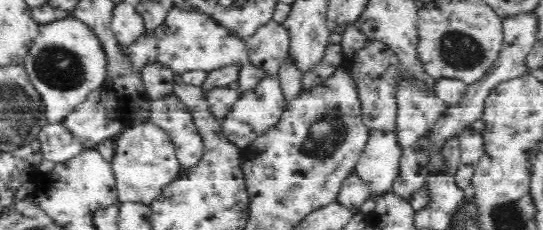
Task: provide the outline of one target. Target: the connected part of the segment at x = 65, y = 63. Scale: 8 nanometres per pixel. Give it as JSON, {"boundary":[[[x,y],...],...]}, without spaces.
{"boundary":[[[74,17],[40,24],[39,37],[22,65],[30,83],[42,96],[48,123],[60,122],[91,91],[104,87],[109,74],[107,52],[99,35]]]}

